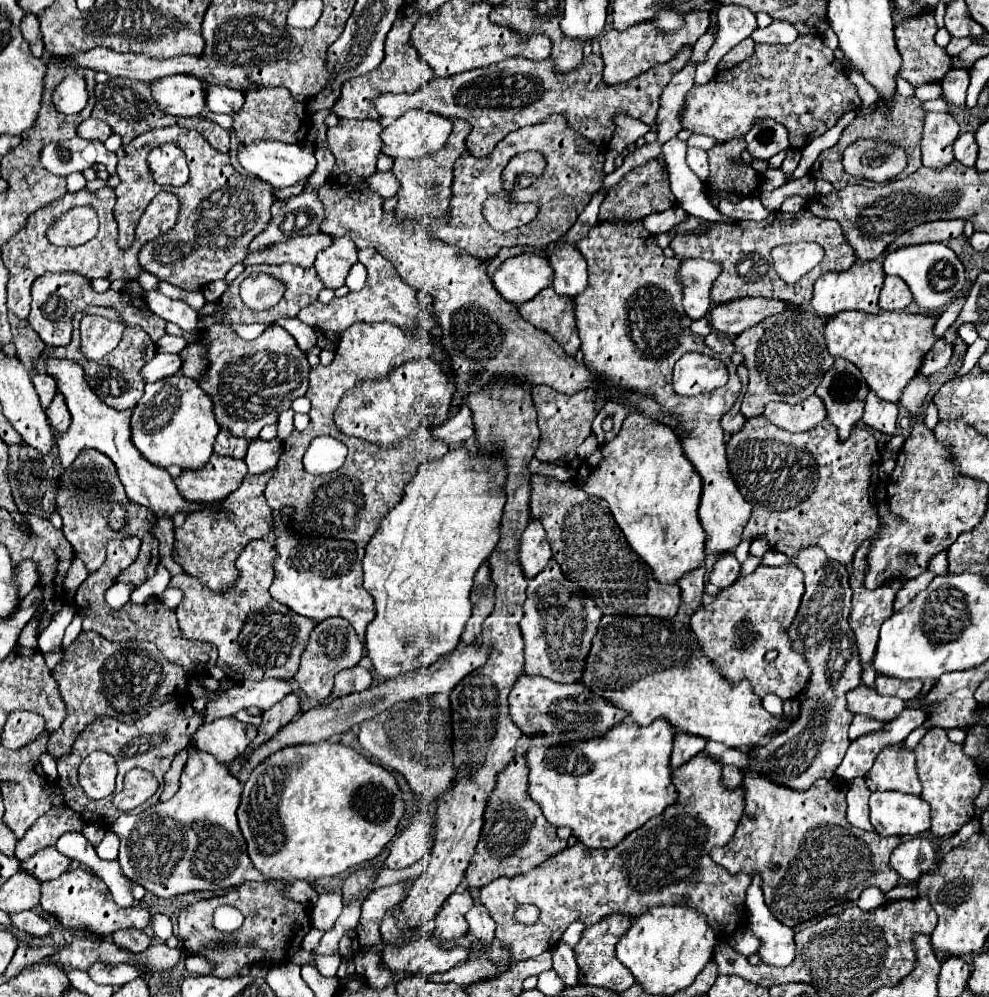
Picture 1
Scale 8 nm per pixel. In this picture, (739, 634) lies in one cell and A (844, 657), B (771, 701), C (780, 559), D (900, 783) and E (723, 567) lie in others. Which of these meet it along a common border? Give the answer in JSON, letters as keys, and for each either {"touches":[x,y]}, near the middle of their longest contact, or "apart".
{"A":{"touches":[791,623]},"B":{"touches":[775,695]},"C":{"touches":[776,565]},"D":"apart","E":{"touches":[730,585]}}

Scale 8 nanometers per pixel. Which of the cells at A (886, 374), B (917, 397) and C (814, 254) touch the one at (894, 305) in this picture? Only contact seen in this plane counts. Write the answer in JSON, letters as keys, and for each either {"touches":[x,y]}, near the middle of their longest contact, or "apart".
{"A":{"touches":[893,311]},"B":"apart","C":"apart"}

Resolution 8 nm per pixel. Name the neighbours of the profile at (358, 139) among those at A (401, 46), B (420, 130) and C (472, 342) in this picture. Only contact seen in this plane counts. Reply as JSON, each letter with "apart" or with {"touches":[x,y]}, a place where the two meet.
{"A":{"touches":[360,119]},"B":{"touches":[381,139]},"C":{"touches":[348,183]}}

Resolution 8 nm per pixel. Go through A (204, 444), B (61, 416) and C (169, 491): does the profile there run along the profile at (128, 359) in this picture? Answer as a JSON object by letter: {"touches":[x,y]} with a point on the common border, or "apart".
{"A":{"touches":[140,397]},"B":"apart","C":{"touches":[89,384]}}

